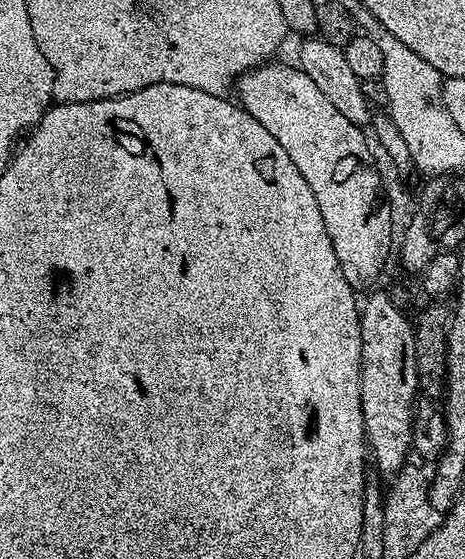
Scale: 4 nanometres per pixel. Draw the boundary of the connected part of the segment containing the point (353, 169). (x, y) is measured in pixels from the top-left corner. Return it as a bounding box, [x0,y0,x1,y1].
[237,60,387,288]

